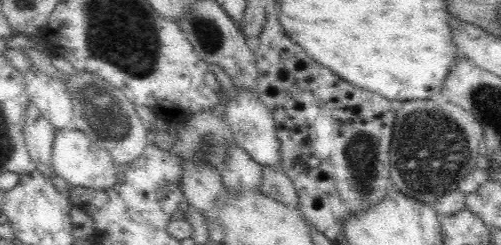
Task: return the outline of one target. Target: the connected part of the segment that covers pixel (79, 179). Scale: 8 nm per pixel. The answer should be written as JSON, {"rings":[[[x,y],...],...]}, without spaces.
{"rings":[[[74,127],[56,131],[51,160],[54,172],[61,178],[65,178],[70,186],[101,190],[118,182],[115,174],[117,164],[113,162],[112,156],[104,148],[94,143],[84,132]]]}

